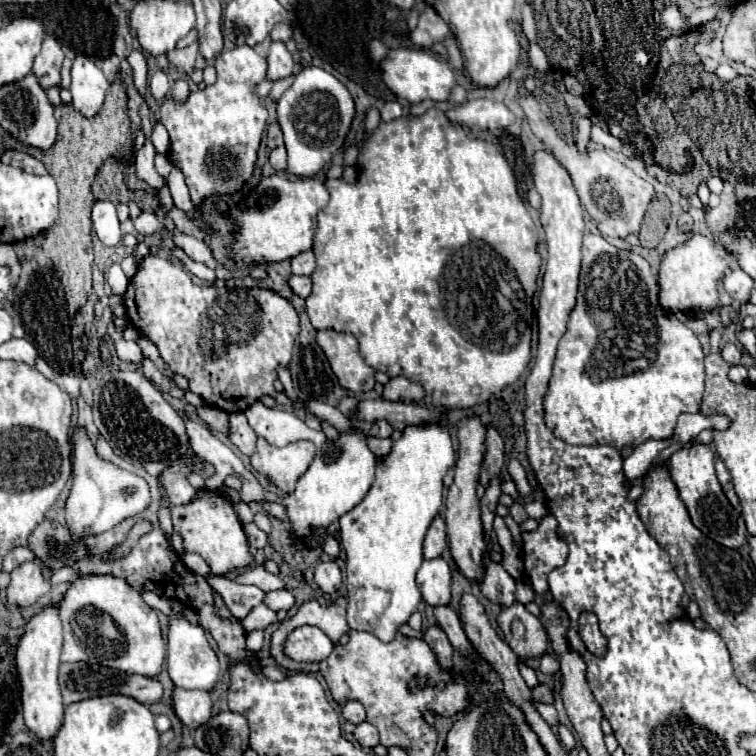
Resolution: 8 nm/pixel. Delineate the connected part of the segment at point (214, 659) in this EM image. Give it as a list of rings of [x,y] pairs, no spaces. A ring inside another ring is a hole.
[[[172,602],[174,614],[170,616],[170,634],[168,634],[168,674],[178,688],[188,688],[188,690],[206,690],[210,692],[214,684],[218,682],[220,674],[220,662],[216,652],[206,640],[204,628],[202,626],[192,626],[188,620],[180,616],[182,604]]]

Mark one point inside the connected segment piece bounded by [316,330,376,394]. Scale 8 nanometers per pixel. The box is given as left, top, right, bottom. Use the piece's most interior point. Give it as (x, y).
(353, 374)

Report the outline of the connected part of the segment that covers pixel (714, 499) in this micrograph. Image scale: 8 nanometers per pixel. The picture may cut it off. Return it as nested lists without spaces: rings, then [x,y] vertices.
[[[692,442],[692,444],[676,450],[670,456],[668,466],[670,466],[672,480],[680,492],[680,498],[684,500],[684,504],[690,512],[694,526],[700,528],[704,534],[708,534],[712,540],[716,540],[722,546],[740,548],[742,544],[746,544],[746,534],[740,532],[740,528],[738,528],[738,516],[740,514],[732,508],[726,494],[722,492],[722,486],[716,478],[714,462],[716,462],[716,454],[710,446]]]

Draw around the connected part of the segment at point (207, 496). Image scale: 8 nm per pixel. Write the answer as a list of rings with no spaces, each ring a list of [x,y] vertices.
[[[200,490],[194,500],[188,504],[180,504],[172,508],[174,532],[178,532],[184,540],[184,548],[188,552],[200,554],[214,574],[226,574],[230,570],[246,568],[252,562],[252,554],[248,550],[248,540],[234,510],[234,504],[218,490]]]

